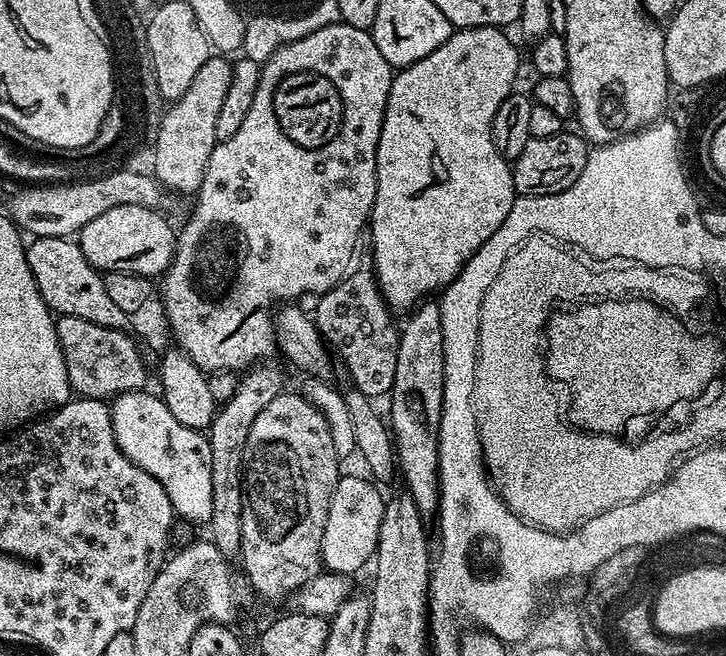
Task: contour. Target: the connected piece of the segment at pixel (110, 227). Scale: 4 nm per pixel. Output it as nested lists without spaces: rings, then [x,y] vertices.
[[[137,204],[114,206],[114,210],[106,210],[106,214],[98,214],[94,222],[86,222],[86,226],[78,233],[78,243],[86,262],[99,269],[101,273],[134,272],[149,278],[163,277],[169,265],[172,264],[172,255],[176,253],[177,238],[177,233],[168,225],[164,214],[163,211]]]

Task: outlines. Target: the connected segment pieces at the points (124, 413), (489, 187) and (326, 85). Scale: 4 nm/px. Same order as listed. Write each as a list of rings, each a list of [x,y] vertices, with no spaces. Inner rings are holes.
[[[137,390],[134,392],[122,392],[119,396],[115,397],[111,401],[110,411],[112,414],[112,429],[114,430],[114,438],[118,442],[118,446],[124,451],[131,460],[136,461],[141,468],[147,468],[153,476],[162,482],[162,486],[166,490],[166,494],[170,498],[172,503],[172,511],[177,517],[182,516],[186,520],[202,520],[202,522],[208,522],[211,518],[211,511],[214,508],[214,495],[213,495],[213,479],[211,478],[211,454],[210,454],[210,442],[207,435],[199,428],[191,428],[190,426],[184,426],[182,422],[178,422],[178,418],[174,418],[174,414],[170,414],[170,410],[163,402],[163,399],[159,395],[153,394],[151,396],[148,390]]]
[[[461,28],[453,31],[452,37],[446,42],[442,42],[442,46],[438,46],[438,50],[434,50],[434,54],[426,54],[426,58],[414,62],[409,68],[399,69],[393,75],[390,98],[386,102],[386,114],[382,122],[382,134],[378,138],[376,197],[370,217],[370,236],[372,232],[372,261],[370,264],[391,309],[411,310],[429,297],[426,295],[430,292],[439,293],[447,288],[452,279],[464,269],[464,263],[484,245],[486,238],[490,238],[490,234],[494,234],[494,230],[498,230],[498,226],[502,226],[502,222],[506,222],[506,214],[510,214],[510,206],[514,206],[518,193],[512,177],[512,165],[502,158],[502,154],[498,154],[492,137],[494,114],[498,110],[498,106],[502,106],[505,98],[512,95],[517,87],[516,71],[520,68],[520,56],[516,53],[515,46],[508,41],[506,33],[507,31],[498,28]]]
[[[296,72],[277,86],[272,97],[282,130],[298,146],[321,148],[340,133],[340,123],[344,120],[344,103],[336,87],[326,78],[313,72]]]

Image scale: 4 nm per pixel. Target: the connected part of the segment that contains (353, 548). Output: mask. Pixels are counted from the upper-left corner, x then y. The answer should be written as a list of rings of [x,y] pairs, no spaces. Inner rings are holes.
[[[341,475],[338,486],[330,498],[330,510],[326,514],[326,530],[322,534],[322,564],[329,572],[353,574],[376,555],[379,527],[382,526],[385,497],[381,489],[363,475]]]

